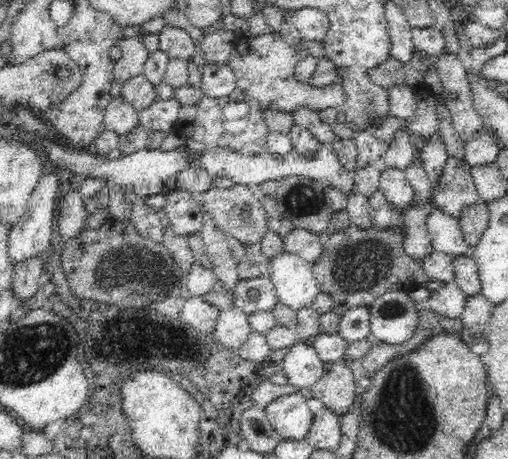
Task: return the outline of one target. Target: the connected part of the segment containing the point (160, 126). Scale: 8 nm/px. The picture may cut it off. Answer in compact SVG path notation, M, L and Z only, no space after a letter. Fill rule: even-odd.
M157 97L147 109L139 112L141 126L149 133L161 131L167 134L173 130L177 122L180 107L180 103L175 98L163 100Z

